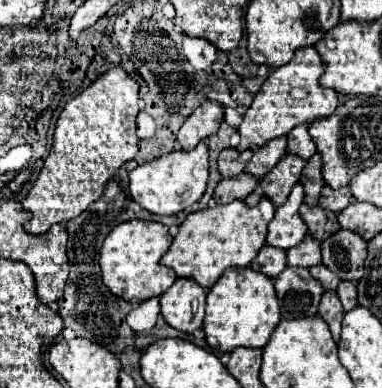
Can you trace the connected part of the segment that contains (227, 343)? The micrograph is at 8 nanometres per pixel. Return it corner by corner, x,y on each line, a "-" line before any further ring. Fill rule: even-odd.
229,268
217,282
215,286
207,292
207,314
205,314
205,322
203,322
203,332
205,332
205,340
207,344
217,350
217,352
233,352
235,348
239,346
245,346
245,348
263,348
273,330
277,328
279,324
279,304
275,300
275,288
273,288
273,282
271,278
251,270
251,268
245,268
243,272
239,272
237,268

